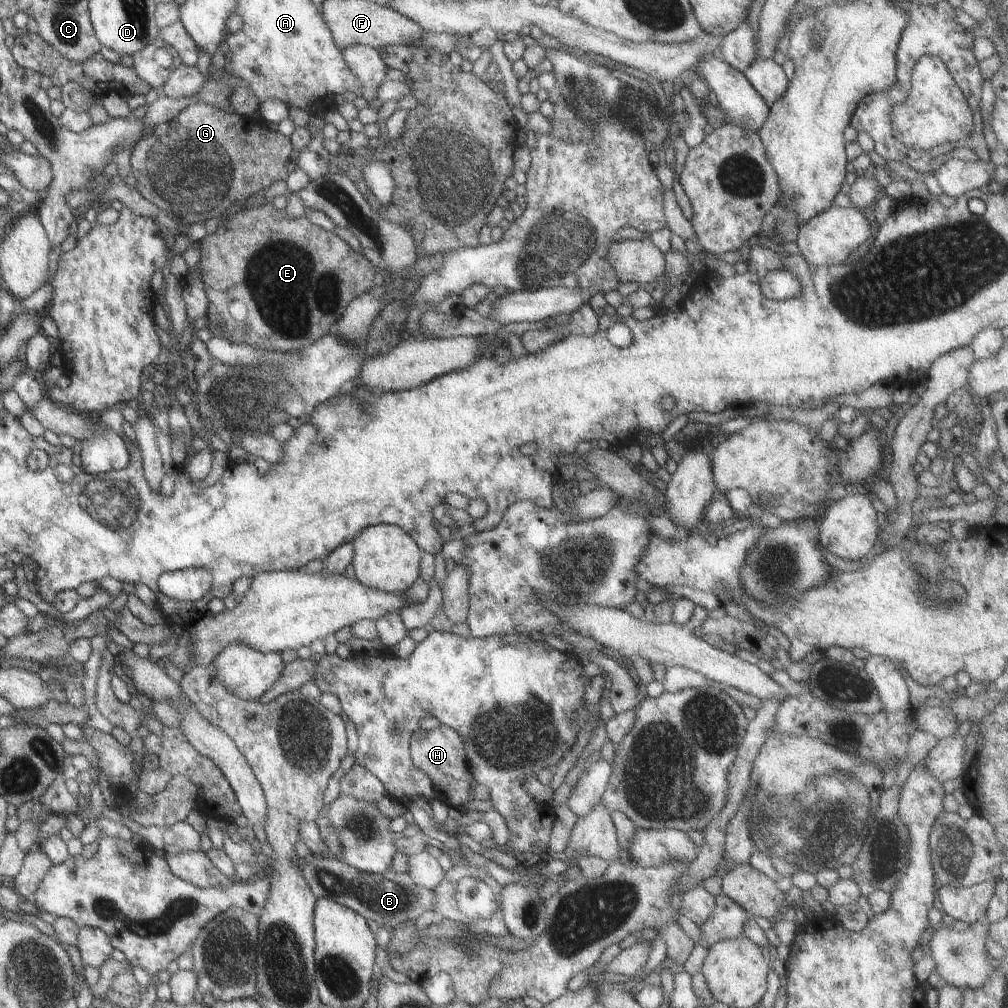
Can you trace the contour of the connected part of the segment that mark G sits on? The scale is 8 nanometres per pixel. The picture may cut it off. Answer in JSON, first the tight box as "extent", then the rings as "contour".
{"extent":[130,102,293,224],"contour":[[[194,102],[194,104],[186,106],[173,120],[158,124],[150,136],[144,136],[142,140],[138,140],[138,144],[134,146],[130,158],[130,181],[145,200],[152,202],[152,204],[162,209],[165,213],[174,214],[174,218],[176,218],[178,222],[182,222],[182,224],[193,224],[208,221],[210,218],[220,217],[234,202],[248,198],[248,196],[253,196],[253,194],[259,190],[264,191],[276,181],[285,180],[288,173],[286,166],[288,162],[291,162],[290,154],[292,154],[292,152],[293,147],[288,136],[284,136],[284,134],[280,134],[278,131],[271,130],[268,124],[254,119],[252,115],[226,112],[226,110],[222,110],[222,108],[216,108],[216,106],[204,104],[204,102]]]}

